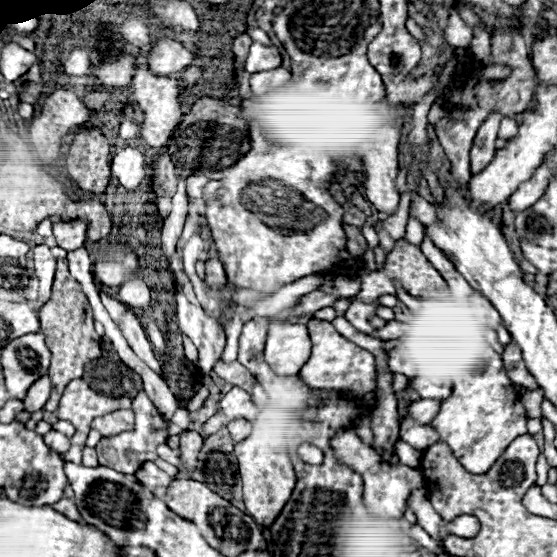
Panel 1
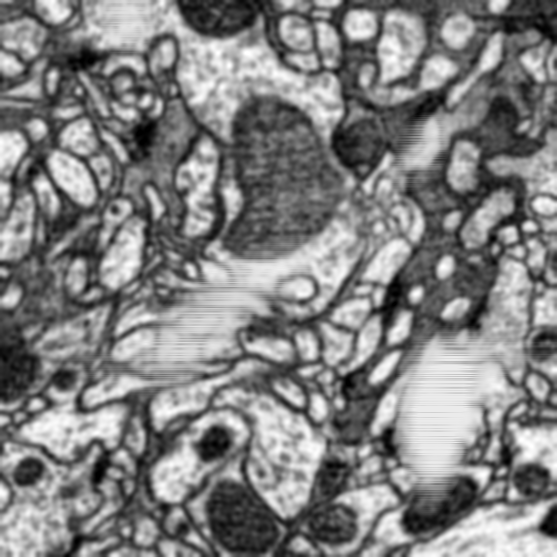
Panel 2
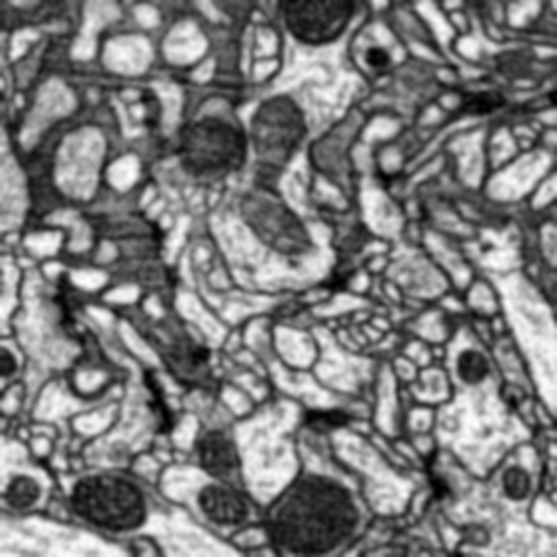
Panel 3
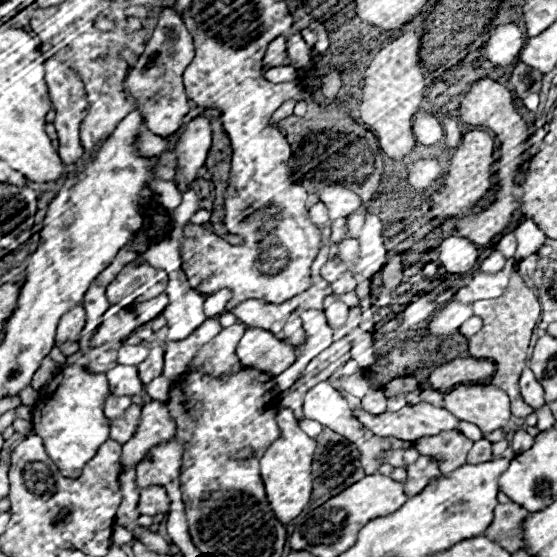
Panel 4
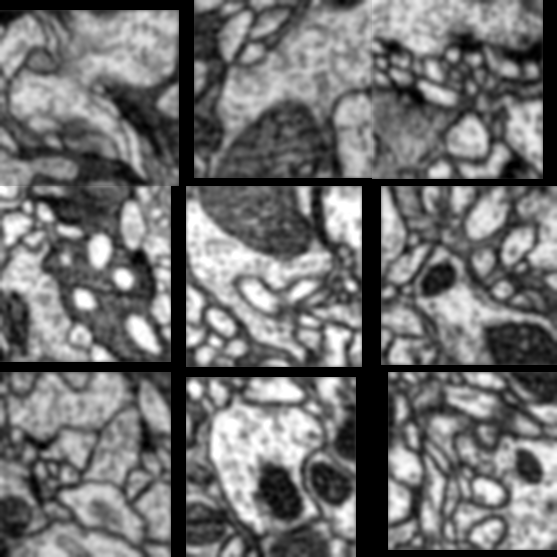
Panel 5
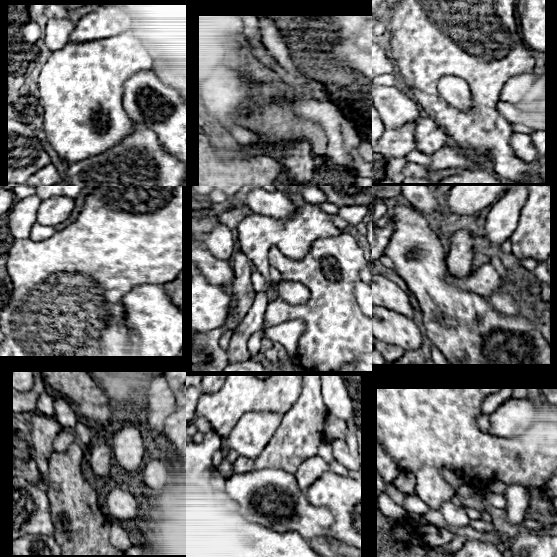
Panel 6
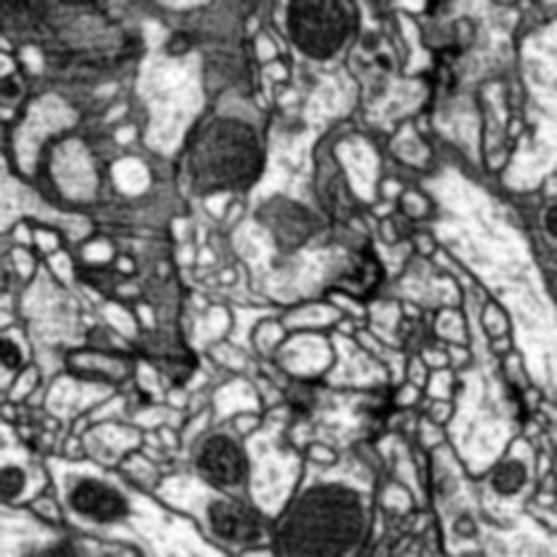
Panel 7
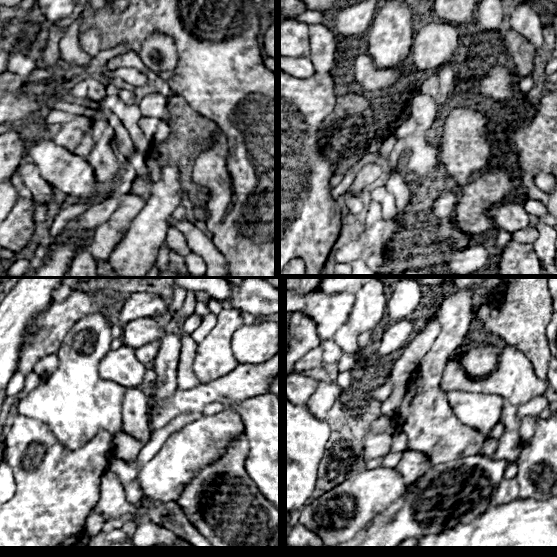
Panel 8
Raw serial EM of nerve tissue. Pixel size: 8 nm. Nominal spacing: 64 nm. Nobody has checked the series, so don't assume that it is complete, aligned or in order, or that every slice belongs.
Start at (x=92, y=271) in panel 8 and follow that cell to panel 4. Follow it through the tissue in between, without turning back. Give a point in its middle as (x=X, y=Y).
(x=71, y=325)

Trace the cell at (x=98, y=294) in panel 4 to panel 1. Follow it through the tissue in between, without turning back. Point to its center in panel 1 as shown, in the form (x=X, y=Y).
(x=481, y=418)

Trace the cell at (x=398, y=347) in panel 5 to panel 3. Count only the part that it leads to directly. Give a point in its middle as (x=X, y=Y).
(x=417, y=351)

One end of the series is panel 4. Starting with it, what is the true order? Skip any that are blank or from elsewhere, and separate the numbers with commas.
4, 7, 1, 3, 8, 2, 6, 5

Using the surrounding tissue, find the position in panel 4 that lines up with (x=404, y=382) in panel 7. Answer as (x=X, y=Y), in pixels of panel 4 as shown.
(x=167, y=377)

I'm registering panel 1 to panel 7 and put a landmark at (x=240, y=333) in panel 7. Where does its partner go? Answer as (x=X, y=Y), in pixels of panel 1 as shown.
(x=232, y=341)

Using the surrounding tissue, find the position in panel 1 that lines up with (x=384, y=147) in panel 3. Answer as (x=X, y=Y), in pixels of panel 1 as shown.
(x=400, y=138)

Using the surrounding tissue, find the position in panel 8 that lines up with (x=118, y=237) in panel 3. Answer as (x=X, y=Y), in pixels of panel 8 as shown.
(x=425, y=225)

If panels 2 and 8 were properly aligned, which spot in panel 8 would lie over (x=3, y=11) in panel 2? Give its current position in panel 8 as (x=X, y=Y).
(x=7, y=10)

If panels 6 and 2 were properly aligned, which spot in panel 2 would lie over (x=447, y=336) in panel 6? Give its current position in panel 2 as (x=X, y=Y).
(x=80, y=355)

